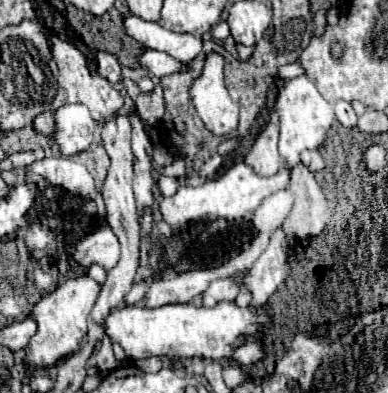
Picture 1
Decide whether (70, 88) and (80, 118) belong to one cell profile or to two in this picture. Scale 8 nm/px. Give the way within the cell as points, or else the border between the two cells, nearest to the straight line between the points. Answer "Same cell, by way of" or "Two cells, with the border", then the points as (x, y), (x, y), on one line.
Two cells, with the border (51, 135), (51, 131), (54, 131), (55, 115), (59, 107), (66, 104), (83, 103), (83, 105), (90, 109), (95, 121), (99, 123)

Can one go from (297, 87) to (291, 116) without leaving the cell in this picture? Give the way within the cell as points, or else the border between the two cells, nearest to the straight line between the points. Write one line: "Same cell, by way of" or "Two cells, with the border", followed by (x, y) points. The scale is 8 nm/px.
Same cell, by way of (298, 102)

